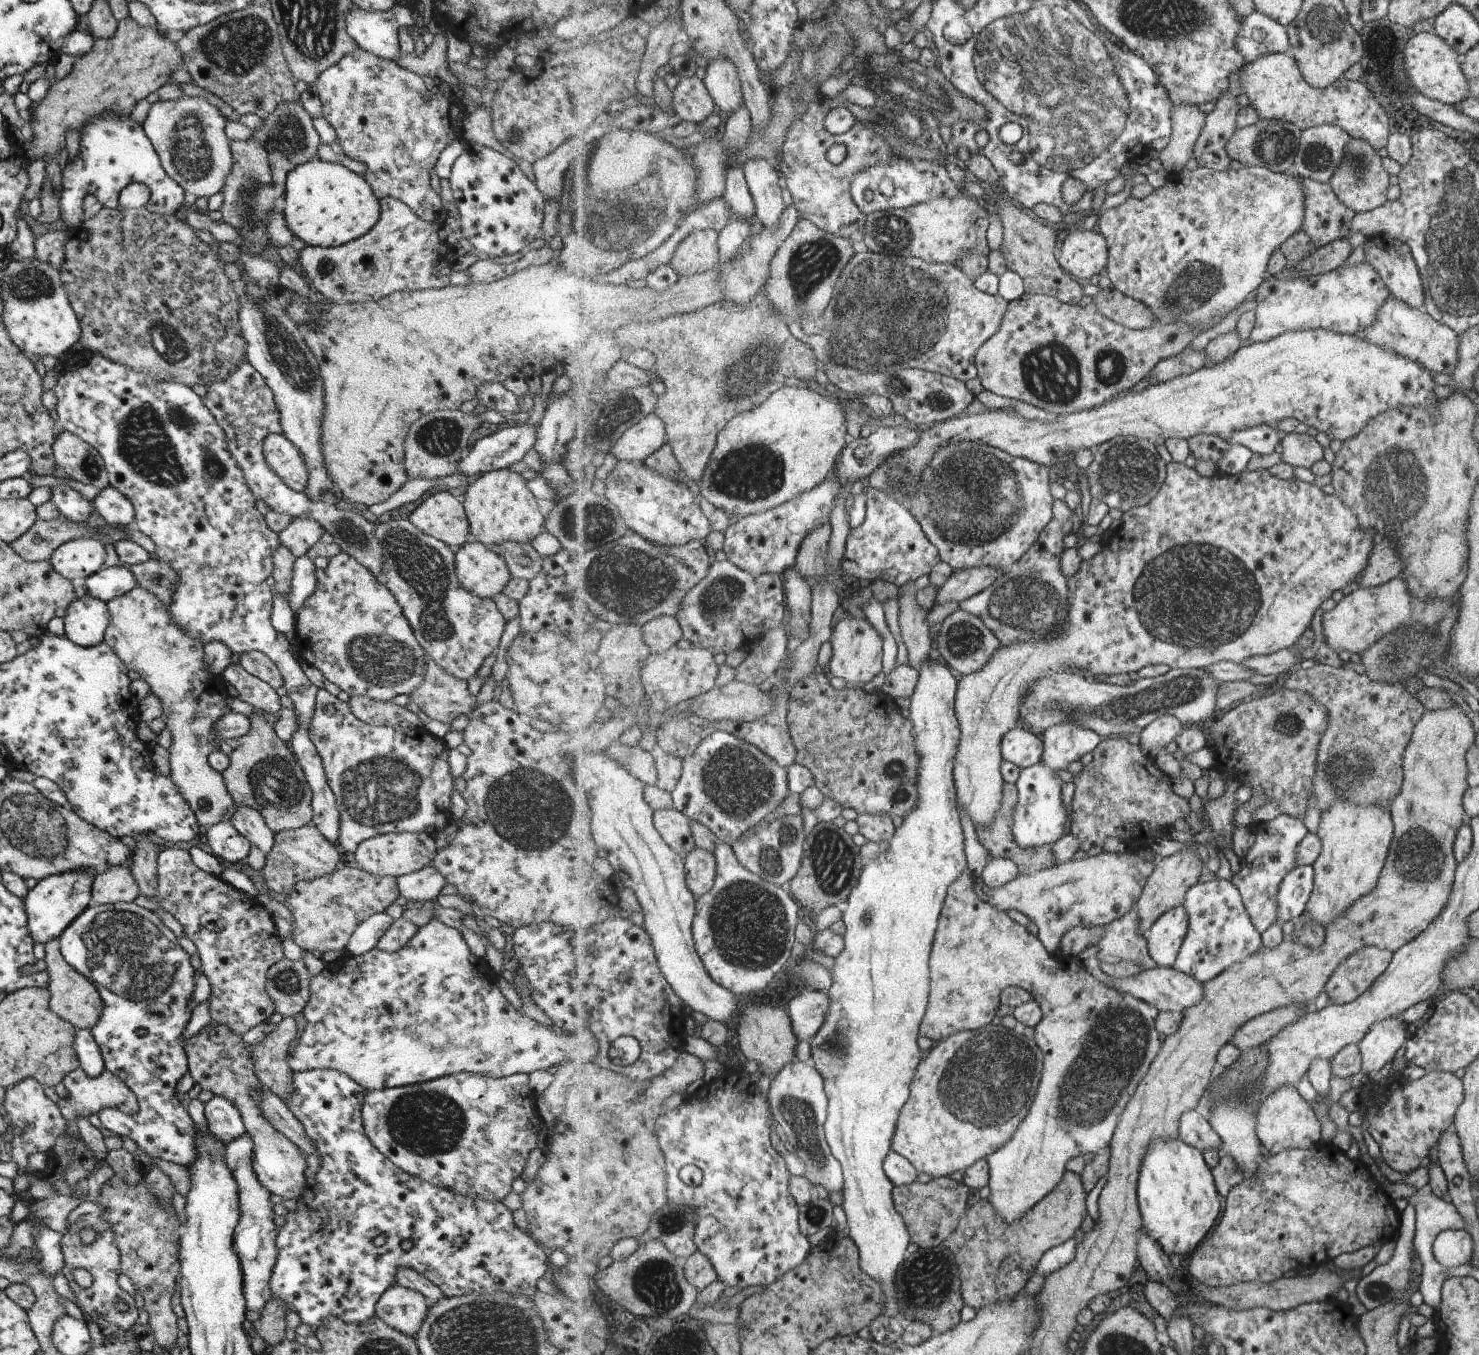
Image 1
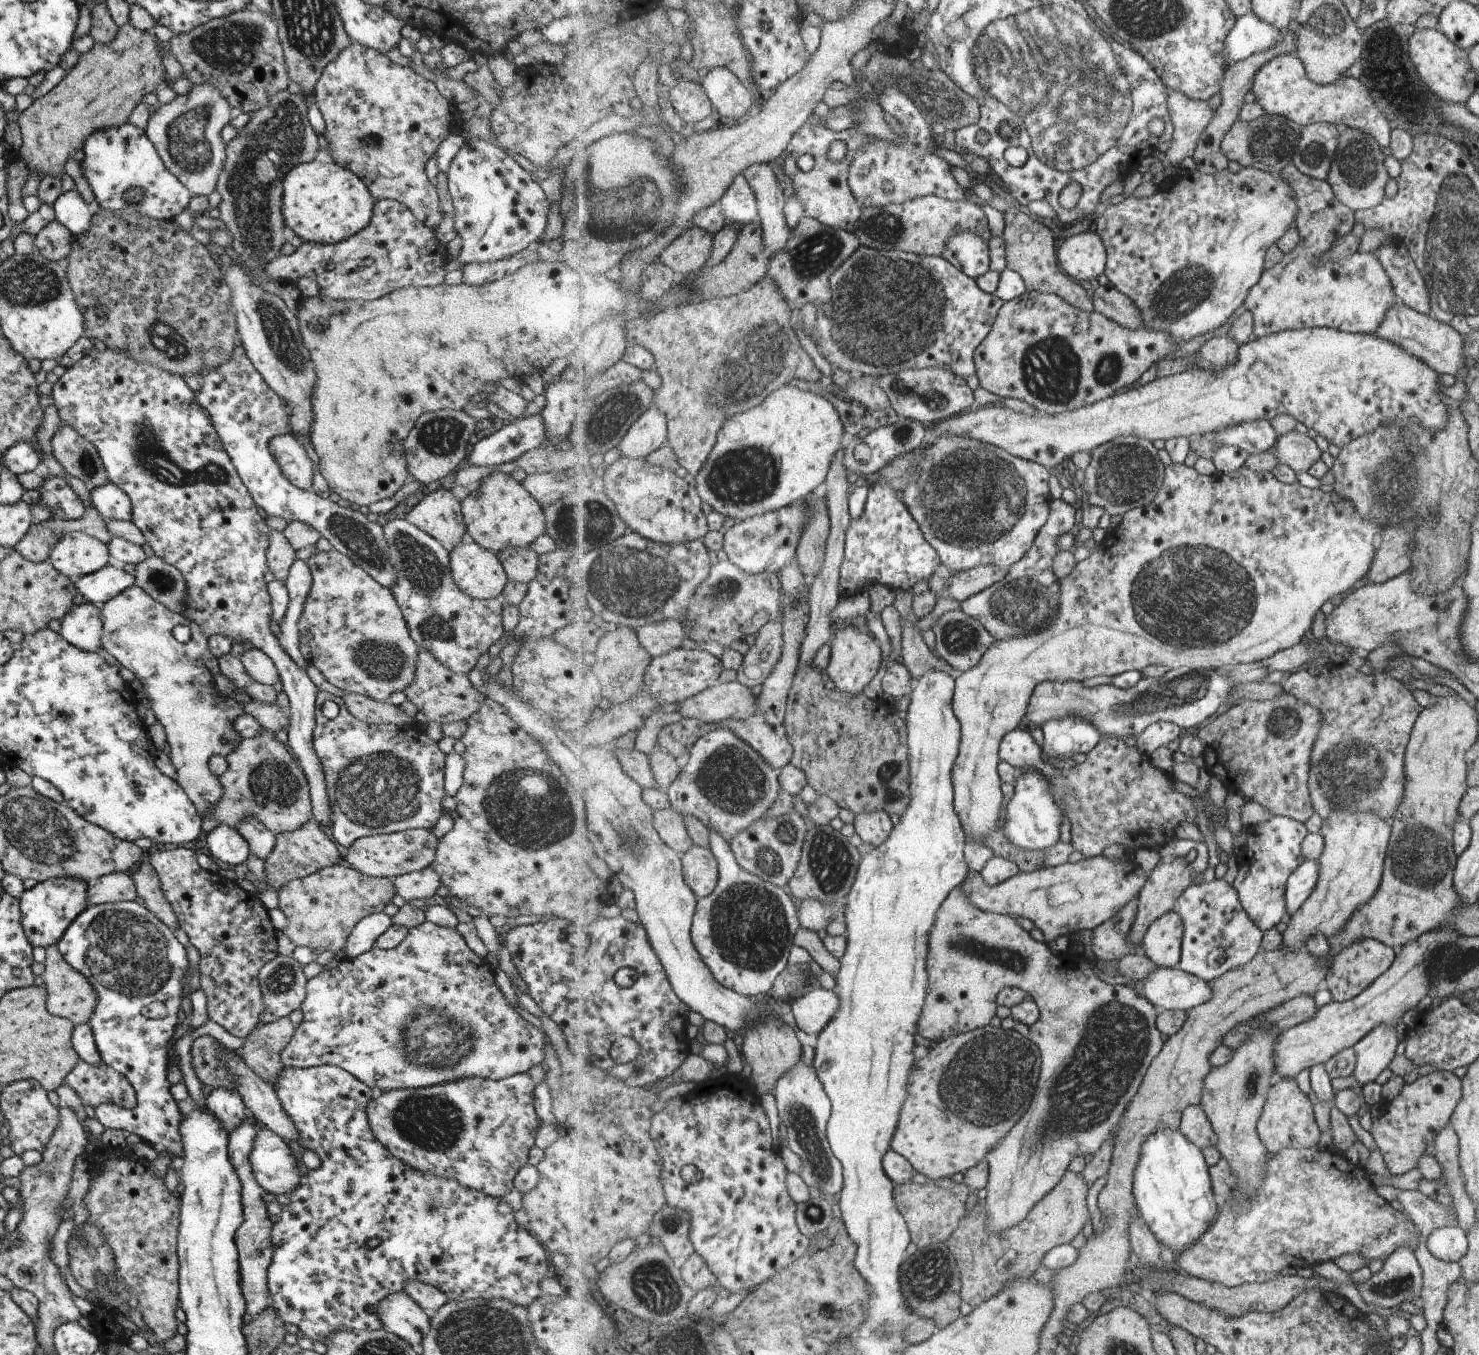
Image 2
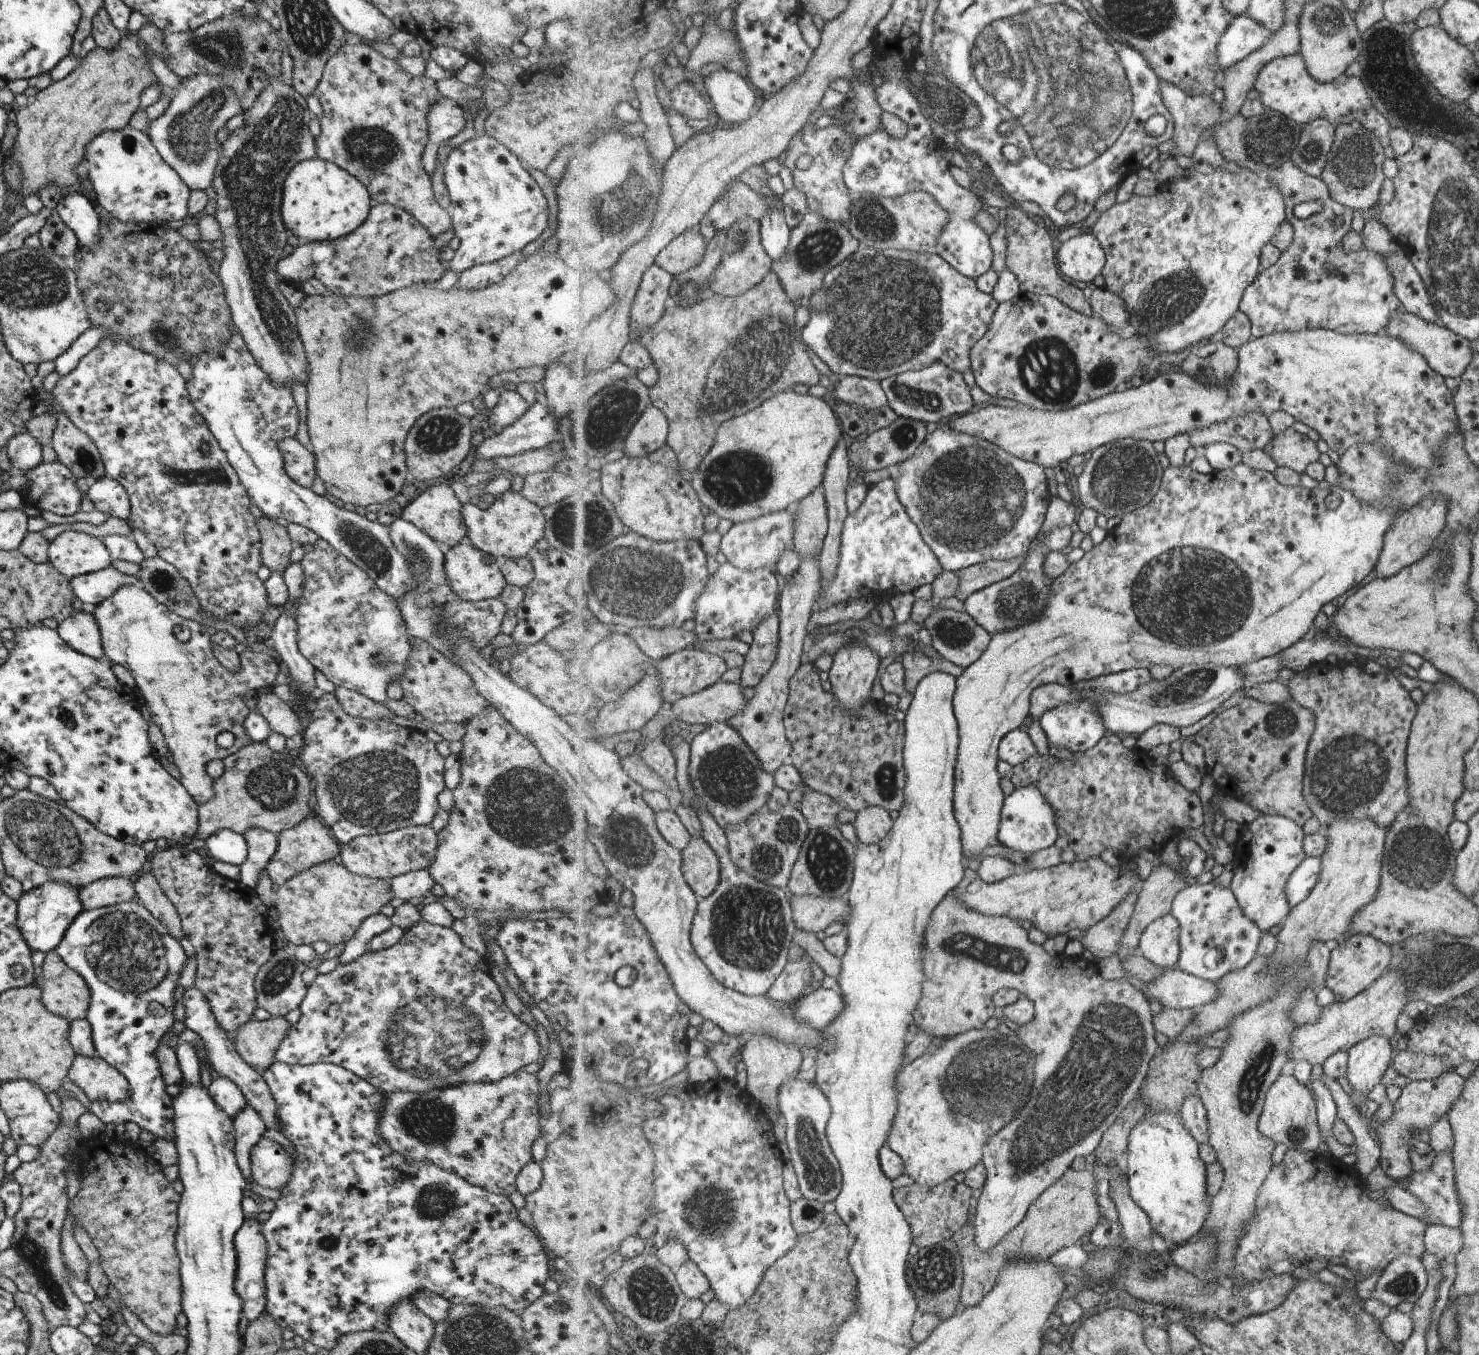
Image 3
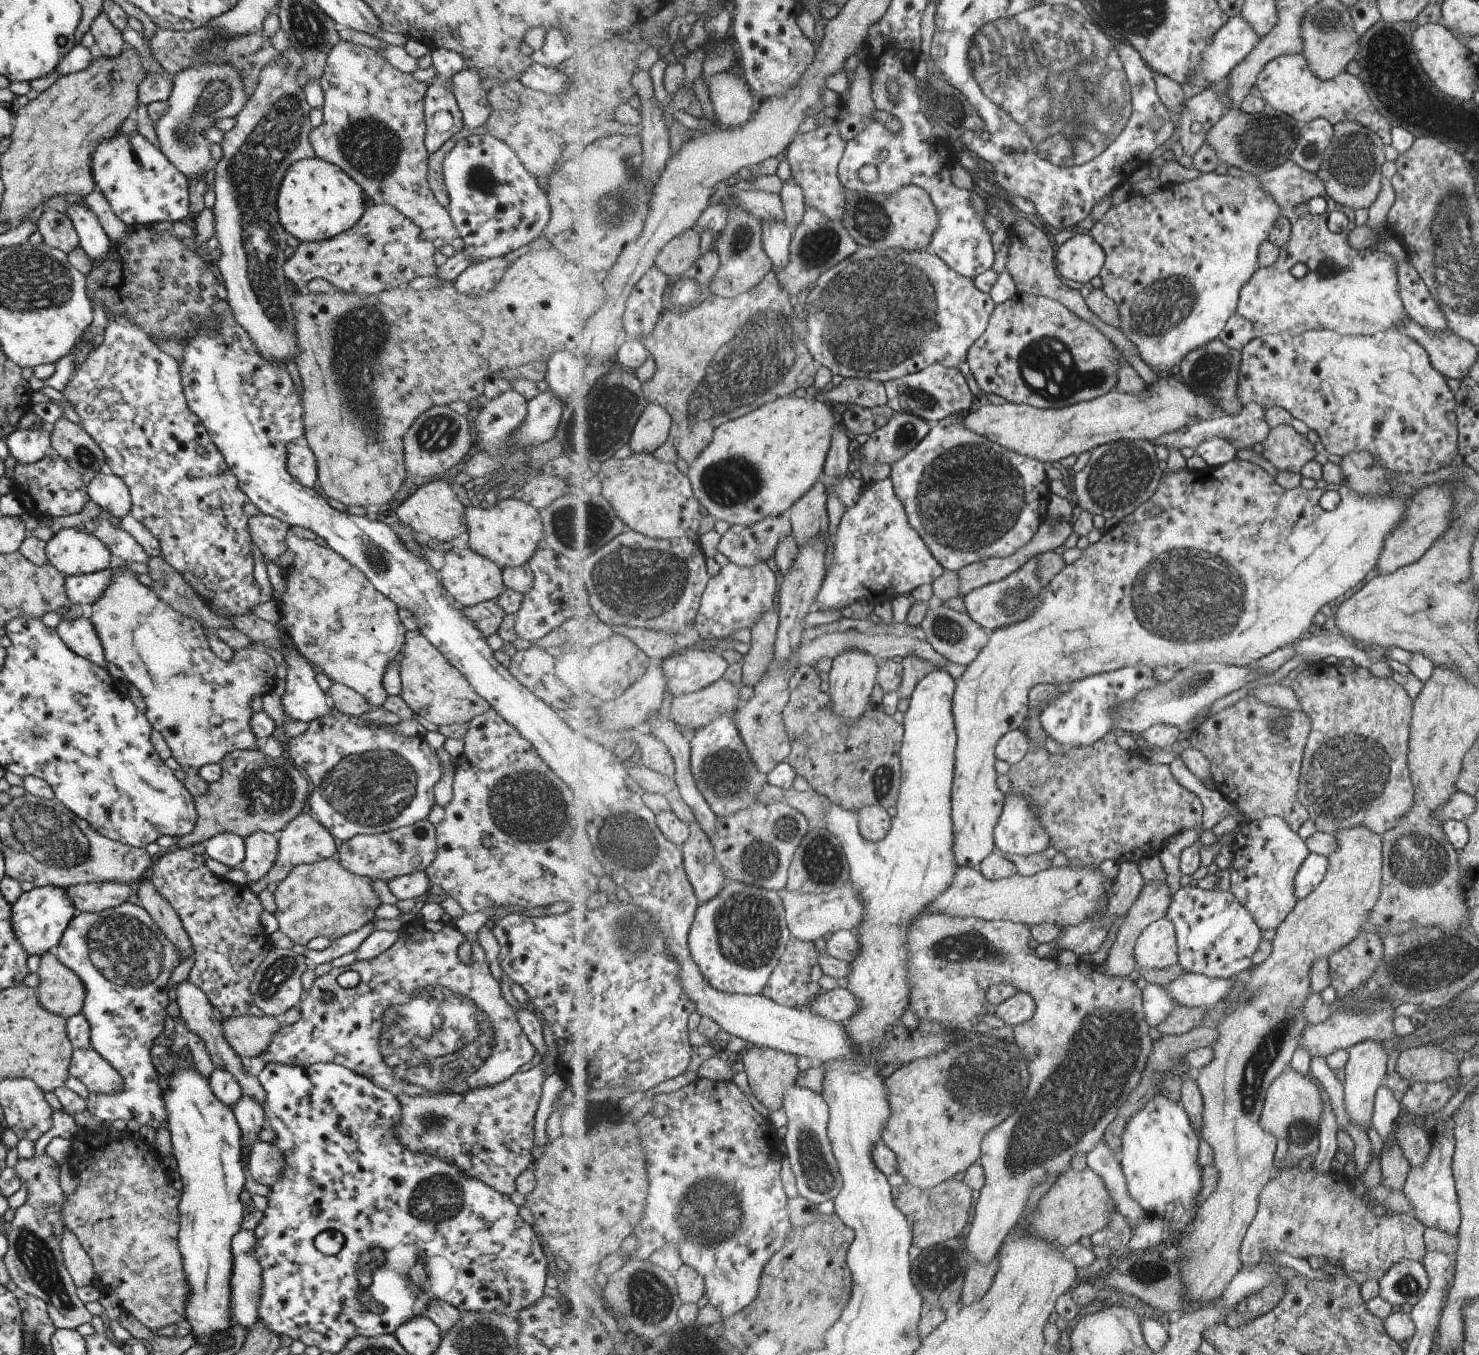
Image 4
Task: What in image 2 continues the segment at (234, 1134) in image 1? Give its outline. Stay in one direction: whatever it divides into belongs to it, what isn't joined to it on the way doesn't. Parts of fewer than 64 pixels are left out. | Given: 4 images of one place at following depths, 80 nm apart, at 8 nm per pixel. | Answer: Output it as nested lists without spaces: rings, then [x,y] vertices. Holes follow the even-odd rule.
[[[213,1088],[205,1097],[205,1108],[215,1120],[225,1128],[225,1132],[231,1133],[247,1116],[247,1109],[243,1105],[239,1094],[235,1090],[225,1088]]]

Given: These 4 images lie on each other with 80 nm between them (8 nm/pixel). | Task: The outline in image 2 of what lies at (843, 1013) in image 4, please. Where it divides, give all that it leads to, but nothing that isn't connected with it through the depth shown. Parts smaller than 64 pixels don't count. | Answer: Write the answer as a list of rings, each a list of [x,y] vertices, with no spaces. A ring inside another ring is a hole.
[[[818,985],[810,986],[808,990],[800,997],[791,1001],[792,1012],[798,1029],[806,1034],[818,1034],[831,1022],[832,1016],[840,1008],[839,996],[834,990],[828,990]]]

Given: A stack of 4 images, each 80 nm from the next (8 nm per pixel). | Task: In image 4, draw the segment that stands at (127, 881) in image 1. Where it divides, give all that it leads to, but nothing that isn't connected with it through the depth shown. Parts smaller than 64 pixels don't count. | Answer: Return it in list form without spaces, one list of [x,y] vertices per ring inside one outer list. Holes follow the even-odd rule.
[[[104,882],[73,885],[65,890],[77,912],[96,913],[123,904],[133,892],[133,886]]]

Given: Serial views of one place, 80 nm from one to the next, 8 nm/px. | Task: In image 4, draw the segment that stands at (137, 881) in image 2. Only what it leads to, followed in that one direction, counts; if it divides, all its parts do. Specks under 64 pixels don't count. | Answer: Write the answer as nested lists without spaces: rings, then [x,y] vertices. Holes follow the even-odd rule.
[[[149,876],[141,878],[133,886],[133,892],[139,898],[141,907],[149,913],[149,916],[165,935],[165,938],[178,948],[180,952],[179,961],[193,954],[190,940],[182,927],[176,910],[157,892],[153,883],[149,880]]]

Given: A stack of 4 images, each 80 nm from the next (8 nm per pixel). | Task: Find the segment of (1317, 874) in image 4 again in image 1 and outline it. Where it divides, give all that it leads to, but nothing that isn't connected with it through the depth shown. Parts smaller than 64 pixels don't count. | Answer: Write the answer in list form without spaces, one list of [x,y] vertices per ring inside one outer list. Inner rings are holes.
[[[1314,865],[1297,867],[1283,880],[1279,890],[1279,922],[1289,922],[1305,913],[1314,894],[1316,871]]]

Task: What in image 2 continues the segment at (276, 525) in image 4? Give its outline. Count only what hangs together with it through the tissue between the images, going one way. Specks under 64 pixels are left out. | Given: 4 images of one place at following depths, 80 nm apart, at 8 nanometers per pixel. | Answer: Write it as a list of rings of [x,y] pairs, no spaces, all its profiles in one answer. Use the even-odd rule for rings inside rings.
[[[270,530],[265,550],[265,562],[269,575],[279,582],[285,581],[285,576],[294,562],[294,551],[281,532]]]

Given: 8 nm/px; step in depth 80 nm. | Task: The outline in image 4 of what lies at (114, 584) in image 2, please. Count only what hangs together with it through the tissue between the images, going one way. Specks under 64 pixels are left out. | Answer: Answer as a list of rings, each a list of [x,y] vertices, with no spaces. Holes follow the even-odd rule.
[[[112,567],[94,573],[64,577],[64,589],[71,604],[93,604],[109,586]]]

